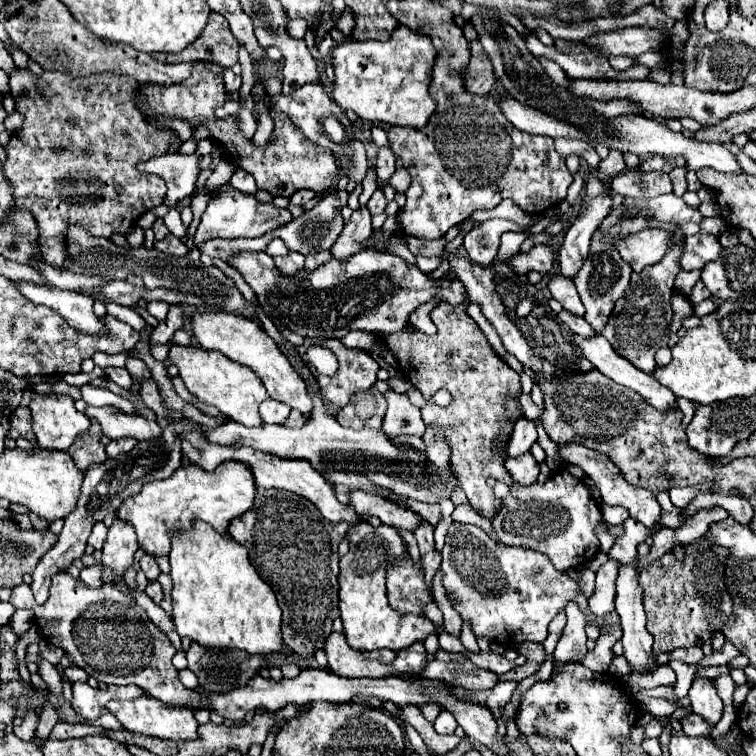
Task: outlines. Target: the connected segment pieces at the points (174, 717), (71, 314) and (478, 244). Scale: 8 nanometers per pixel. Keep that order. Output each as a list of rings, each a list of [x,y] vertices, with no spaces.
[[[141,696],[141,698],[131,700],[131,702],[111,700],[109,712],[121,722],[121,726],[125,730],[131,730],[131,732],[139,732],[145,736],[157,736],[157,738],[165,738],[165,740],[195,740],[197,738],[197,726],[199,724],[193,716],[193,710],[183,708],[183,706],[161,704],[161,700],[157,700],[157,698]]]
[[[15,282],[17,290],[29,298],[33,304],[43,304],[53,308],[59,316],[67,320],[67,324],[85,334],[105,334],[105,326],[93,314],[93,298],[79,292],[65,292],[51,286],[39,286],[29,282]]]
[[[487,220],[481,226],[475,226],[467,236],[465,236],[465,250],[475,262],[481,264],[491,264],[497,250],[499,250],[499,238],[503,232],[525,232],[529,226],[519,226],[515,222],[507,220]]]

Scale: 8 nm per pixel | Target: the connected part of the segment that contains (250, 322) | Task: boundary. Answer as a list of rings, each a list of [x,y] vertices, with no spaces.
[[[193,312],[187,316],[191,322],[191,332],[197,344],[205,350],[217,350],[225,354],[229,360],[239,362],[247,368],[251,368],[265,384],[269,396],[273,400],[285,402],[295,410],[301,410],[303,414],[309,414],[313,404],[307,394],[305,382],[297,374],[297,370],[291,366],[287,356],[279,350],[279,346],[273,342],[271,336],[261,328],[261,324],[249,316],[231,314],[231,312]]]

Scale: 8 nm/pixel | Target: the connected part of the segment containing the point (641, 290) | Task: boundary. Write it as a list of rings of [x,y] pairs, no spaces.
[[[669,248],[669,252],[663,256],[661,262],[645,268],[639,274],[631,274],[631,284],[621,300],[617,300],[607,326],[603,328],[603,336],[609,340],[609,344],[615,348],[617,354],[633,362],[643,372],[655,370],[655,352],[661,346],[667,346],[669,342],[669,326],[671,326],[671,304],[669,298],[673,294],[673,282],[675,276],[681,272],[679,260],[681,260],[683,248]]]

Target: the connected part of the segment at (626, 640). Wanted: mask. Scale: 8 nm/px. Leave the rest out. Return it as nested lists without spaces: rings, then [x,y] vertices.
[[[619,563],[619,573],[616,580],[615,611],[619,614],[621,626],[623,626],[623,656],[631,664],[633,672],[645,674],[647,670],[657,666],[657,658],[653,656],[653,636],[645,628],[645,610],[643,610],[643,594],[639,586],[639,576],[635,572],[635,564],[622,565]]]

